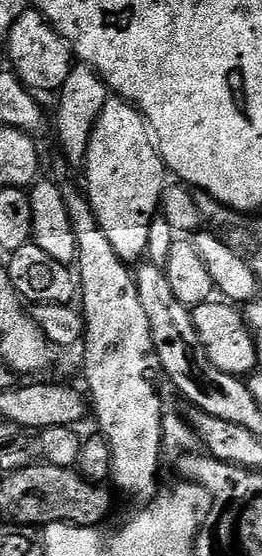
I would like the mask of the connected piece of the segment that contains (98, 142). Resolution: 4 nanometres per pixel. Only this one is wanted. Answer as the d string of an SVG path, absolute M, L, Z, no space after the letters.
M110 98L105 102L104 110L97 118L92 131L85 163L86 170L87 200L91 203L101 230L105 230L105 238L109 238L109 243L112 244L113 250L117 250L121 259L128 262L142 261L149 246L150 224L155 216L160 215L159 203L164 203L165 200L165 185L168 183L166 180L169 180L169 173L159 156L159 149L147 121L143 119L143 113L128 100Z

